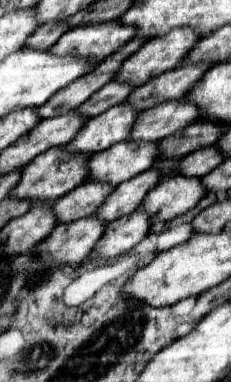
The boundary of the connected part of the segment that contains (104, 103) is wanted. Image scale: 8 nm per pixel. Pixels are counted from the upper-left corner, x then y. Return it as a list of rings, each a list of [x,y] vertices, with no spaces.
[[[113,79],[113,81],[109,81],[109,85],[101,87],[97,93],[93,93],[91,99],[87,99],[79,109],[83,109],[83,113],[89,117],[99,115],[99,113],[107,111],[109,107],[125,101],[125,97],[129,97],[131,91],[133,91],[133,85]]]

